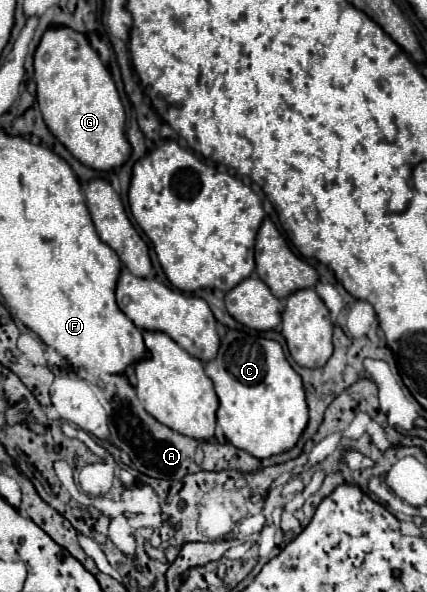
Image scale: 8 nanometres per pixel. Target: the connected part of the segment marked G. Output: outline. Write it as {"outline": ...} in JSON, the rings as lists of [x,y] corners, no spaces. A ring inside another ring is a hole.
{"outline":[[[49,26],[35,50],[33,68],[37,104],[51,134],[85,166],[95,170],[119,168],[131,154],[125,138],[125,110],[109,70],[85,34],[69,26]]]}

